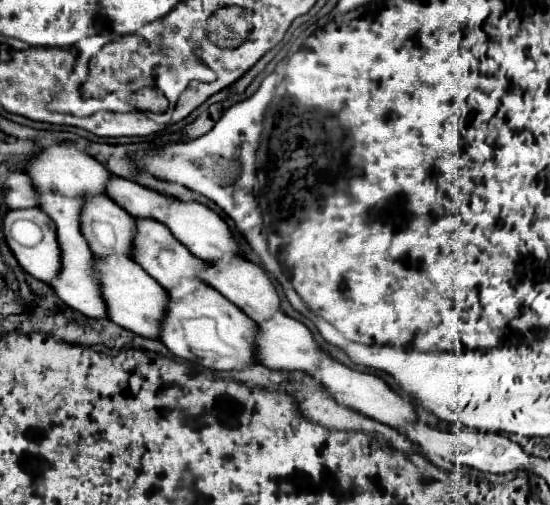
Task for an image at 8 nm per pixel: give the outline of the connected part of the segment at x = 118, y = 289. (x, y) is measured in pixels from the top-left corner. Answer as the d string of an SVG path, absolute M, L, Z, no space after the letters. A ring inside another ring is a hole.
M97 258L97 272L97 280L107 300L107 316L125 330L157 340L161 334L161 322L169 306L169 296L165 288L155 278L151 278L135 260L129 258Z

